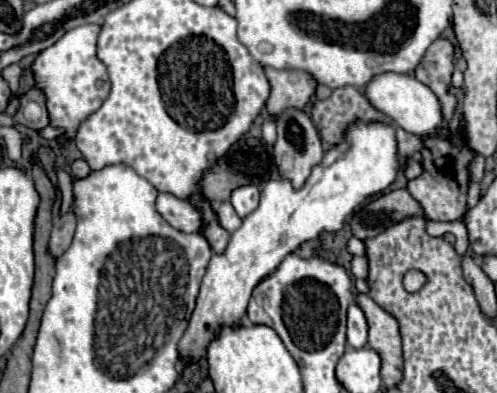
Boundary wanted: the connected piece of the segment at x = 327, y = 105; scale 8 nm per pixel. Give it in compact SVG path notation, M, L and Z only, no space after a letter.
M356 87L334 89L332 95L324 101L316 101L312 107L312 121L318 121L318 131L324 141L330 145L338 143L344 135L344 129L354 119L388 121L386 115L376 111Z

